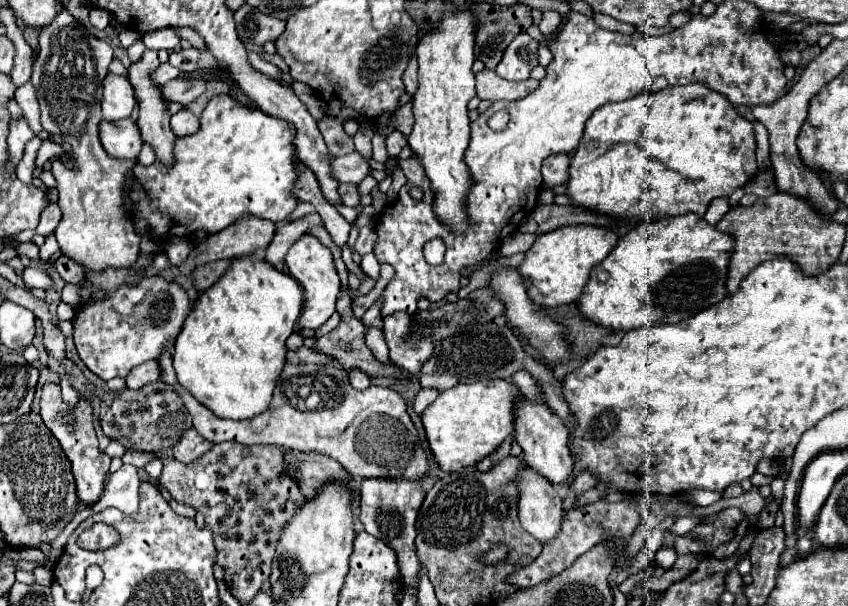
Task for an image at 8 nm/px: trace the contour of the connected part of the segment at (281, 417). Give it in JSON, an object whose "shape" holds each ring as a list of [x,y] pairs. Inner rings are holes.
{"shape":[[[170,348],[160,356],[160,380],[170,384],[176,394],[184,400],[186,410],[192,416],[194,428],[210,442],[234,440],[240,444],[276,444],[290,450],[302,452],[320,452],[338,460],[348,474],[356,478],[424,478],[428,472],[426,452],[420,444],[418,432],[406,412],[404,398],[392,388],[370,386],[366,390],[354,390],[340,366],[326,364],[284,364],[280,378],[276,382],[276,394],[272,394],[272,406],[258,414],[256,418],[246,420],[228,420],[216,418],[206,406],[196,402],[188,390],[184,390],[172,368]],[[302,388],[308,392],[316,390],[324,396],[324,406],[320,410],[304,410]]]}

